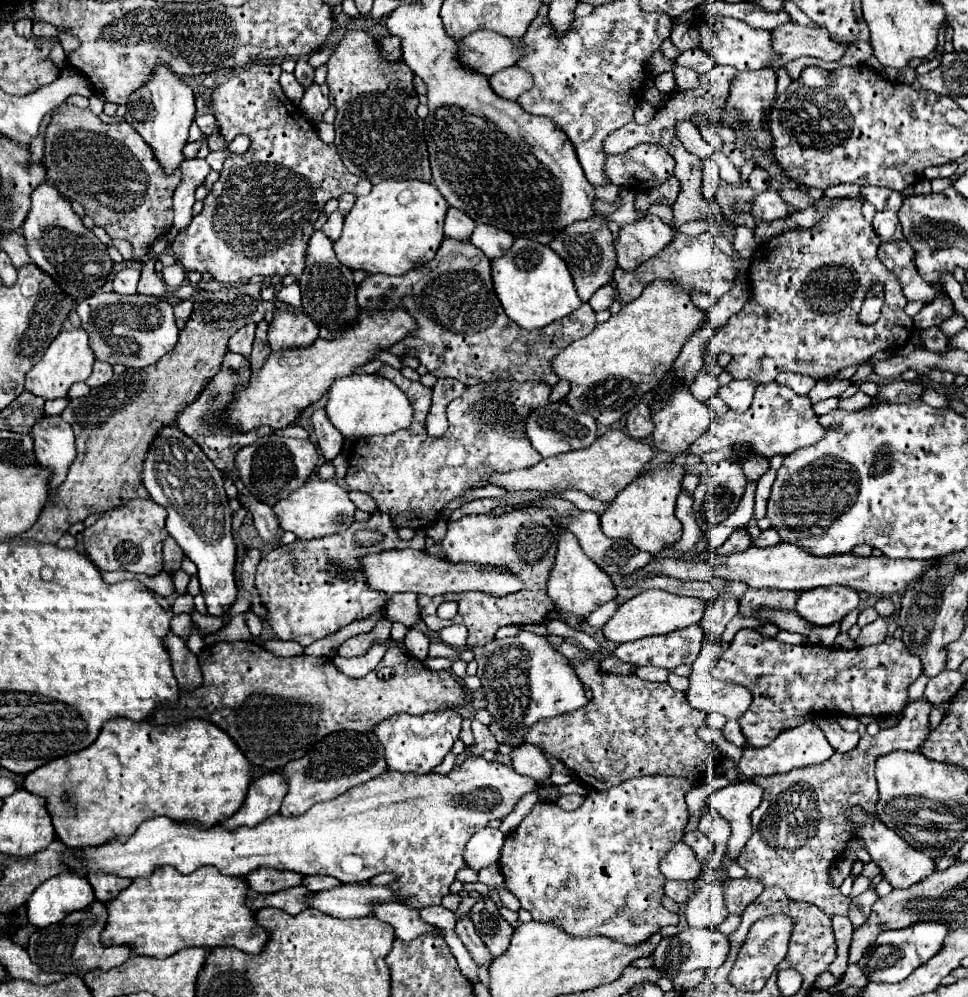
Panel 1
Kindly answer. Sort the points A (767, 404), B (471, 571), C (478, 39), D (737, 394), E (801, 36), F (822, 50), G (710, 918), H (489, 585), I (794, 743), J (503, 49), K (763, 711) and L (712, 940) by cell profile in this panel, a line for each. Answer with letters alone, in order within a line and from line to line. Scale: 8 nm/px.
A
B H
C J
D
E F
G
I
K
L

